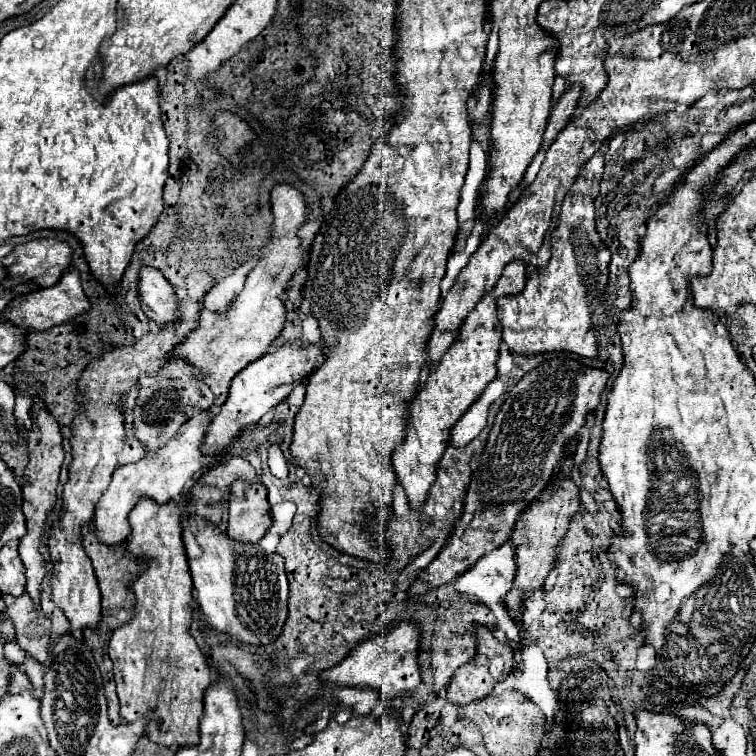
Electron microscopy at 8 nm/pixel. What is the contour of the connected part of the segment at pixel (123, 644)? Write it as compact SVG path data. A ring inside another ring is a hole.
M185 495L181 501L165 503L159 507L155 501L141 499L139 505L131 511L129 523L131 523L131 541L129 551L147 557L147 569L139 579L133 581L133 591L137 597L137 607L133 619L119 627L109 643L109 657L113 661L113 679L117 685L119 695L119 713L125 723L137 721L147 717L151 713L145 735L149 741L171 747L195 747L199 743L199 721L203 715L203 693L207 685L211 683L211 673L207 667L205 657L201 655L195 639L189 635L189 623L191 623L191 575L187 575L187 555L185 545L181 539L181 513L185 509Z

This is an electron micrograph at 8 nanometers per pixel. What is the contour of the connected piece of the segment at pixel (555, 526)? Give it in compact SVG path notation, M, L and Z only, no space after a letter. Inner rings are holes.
M567 475L565 479L555 481L555 485L549 491L541 493L539 501L535 501L525 513L521 513L521 517L515 525L515 531L511 535L511 541L515 543L515 549L517 549L517 575L515 575L513 589L505 597L507 609L511 613L521 607L527 591L543 589L545 579L549 577L549 573L553 569L555 547L563 539L563 535L567 531L567 523L575 515L577 509L579 509L579 487Z

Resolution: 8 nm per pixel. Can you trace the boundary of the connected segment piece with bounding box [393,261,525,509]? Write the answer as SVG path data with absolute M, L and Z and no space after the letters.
M513 261L505 267L495 289L487 293L477 307L471 311L469 319L461 325L461 333L451 349L443 355L437 369L429 369L423 387L417 391L409 407L409 427L405 441L393 453L393 469L397 473L399 485L405 491L411 509L421 509L427 501L429 489L437 479L437 465L447 449L453 425L463 417L463 413L479 399L483 389L497 377L497 359L501 345L501 325L497 319L497 299L521 293L525 287L525 265Z

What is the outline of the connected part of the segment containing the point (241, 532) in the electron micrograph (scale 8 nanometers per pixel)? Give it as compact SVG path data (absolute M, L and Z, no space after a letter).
M235 481L235 485L231 485L229 537L243 543L257 543L271 523L273 517L267 503L267 487L263 483L243 485L243 481Z

